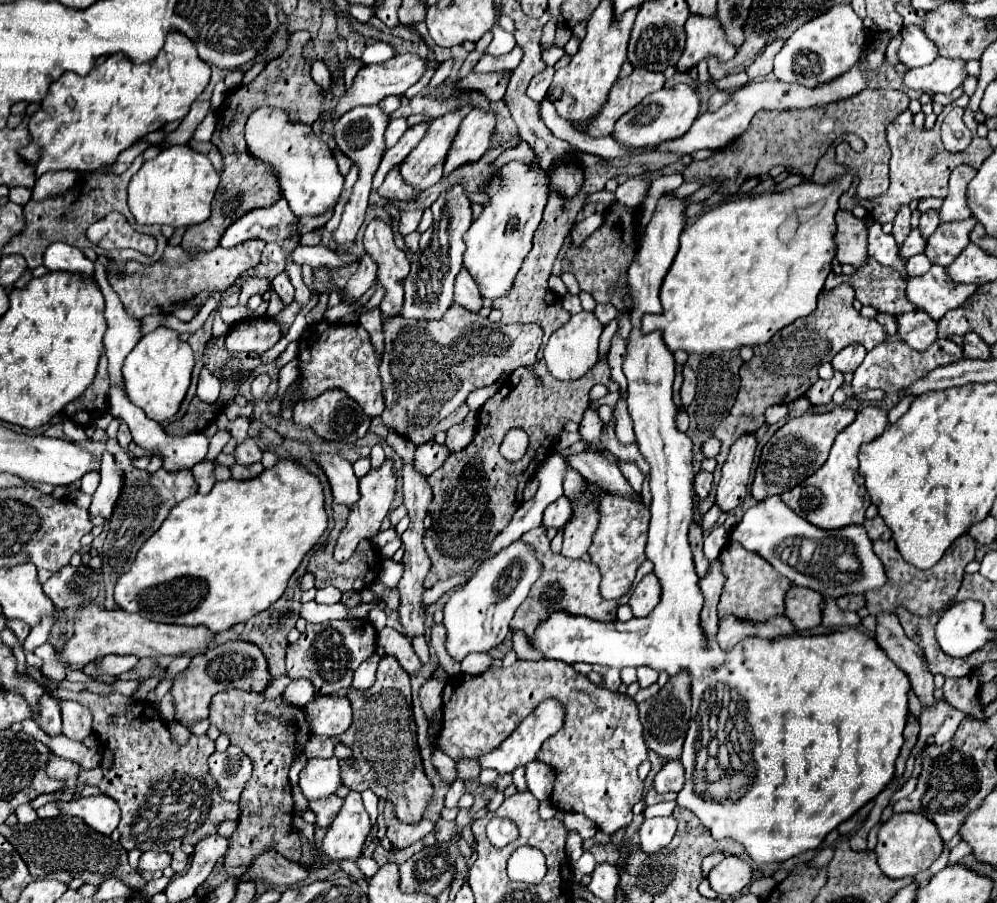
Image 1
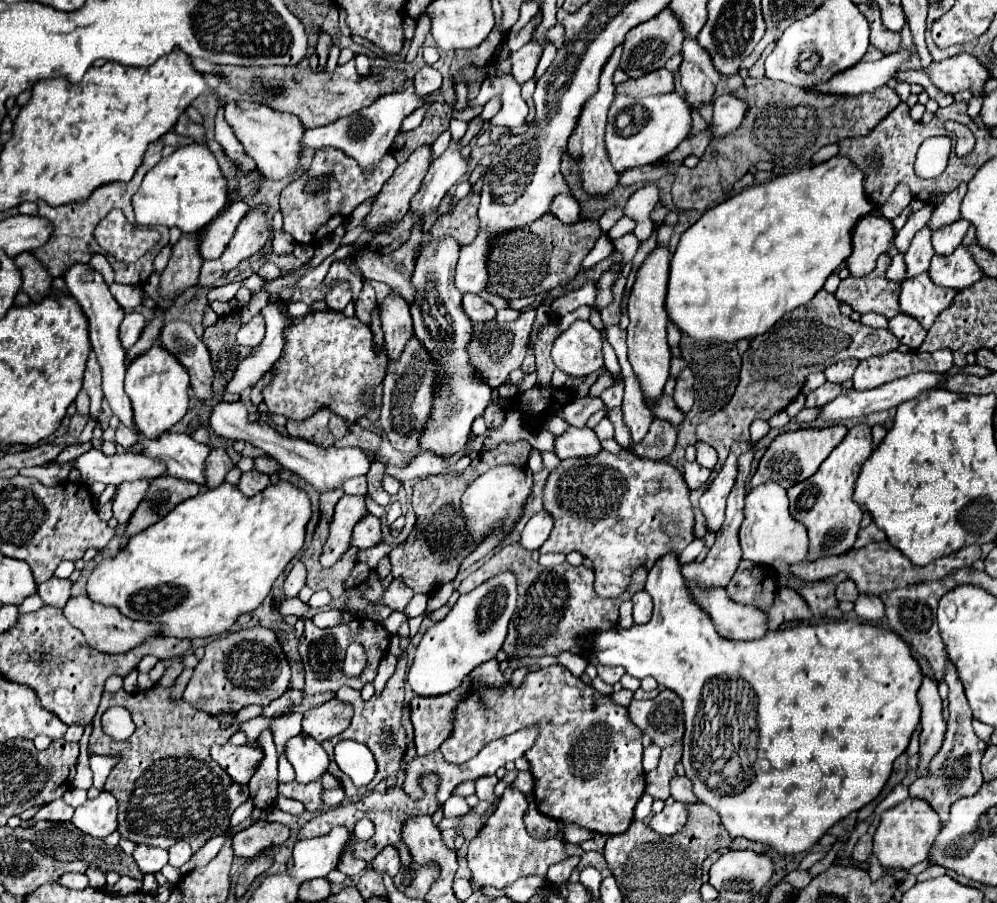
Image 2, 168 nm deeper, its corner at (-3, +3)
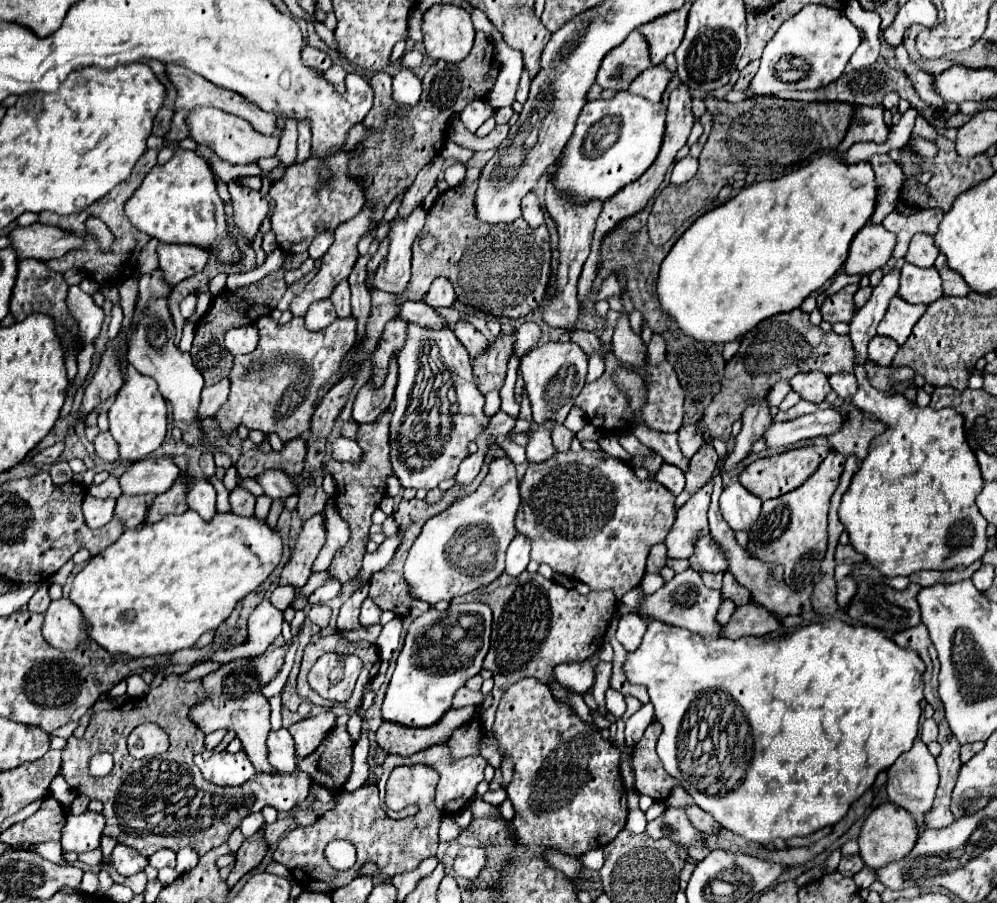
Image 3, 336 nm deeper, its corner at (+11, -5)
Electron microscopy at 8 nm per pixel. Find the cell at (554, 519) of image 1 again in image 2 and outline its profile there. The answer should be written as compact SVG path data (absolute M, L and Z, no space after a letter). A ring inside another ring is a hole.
M540 510L538 514L534 514L534 516L528 520L526 528L522 530L522 540L520 540L522 546L528 548L528 550L540 548L540 546L546 542L548 534L552 532L552 526L554 526L554 522L550 520L550 512Z

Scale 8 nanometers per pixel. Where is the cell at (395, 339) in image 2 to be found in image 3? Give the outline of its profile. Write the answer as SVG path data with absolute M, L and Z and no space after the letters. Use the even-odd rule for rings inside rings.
M396 360L390 362L390 372L382 384L382 388L374 390L372 384L366 384L360 388L354 408L352 408L352 418L358 424L366 424L372 420L378 420L382 412L386 412L394 400L394 388L398 382L398 364Z

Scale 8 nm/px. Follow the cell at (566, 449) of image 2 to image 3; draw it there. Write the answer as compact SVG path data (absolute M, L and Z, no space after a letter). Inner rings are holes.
M534 424L530 430L526 430L528 444L526 444L526 458L528 462L544 462L548 460L556 450L550 440L550 430L544 426Z

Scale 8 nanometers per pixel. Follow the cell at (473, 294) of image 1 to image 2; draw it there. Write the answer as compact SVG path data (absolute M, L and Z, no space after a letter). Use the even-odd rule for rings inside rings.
M478 294L462 296L462 306L464 306L464 312L470 316L470 320L474 322L486 322L496 316L496 308Z

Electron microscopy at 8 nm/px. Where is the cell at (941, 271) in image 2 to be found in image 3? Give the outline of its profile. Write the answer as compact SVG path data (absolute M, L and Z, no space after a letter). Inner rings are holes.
M904 264L900 270L898 296L908 304L930 304L942 298L942 280L938 270Z

